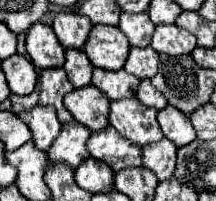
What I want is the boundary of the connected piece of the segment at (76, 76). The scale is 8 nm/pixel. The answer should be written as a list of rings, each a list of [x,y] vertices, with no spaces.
[[[68,49],[64,71],[74,87],[86,87],[92,79],[92,63],[82,49]]]

